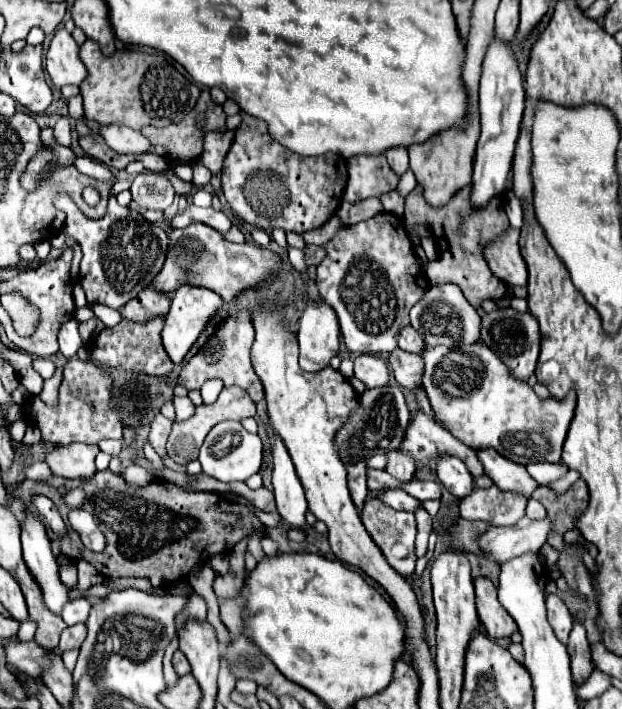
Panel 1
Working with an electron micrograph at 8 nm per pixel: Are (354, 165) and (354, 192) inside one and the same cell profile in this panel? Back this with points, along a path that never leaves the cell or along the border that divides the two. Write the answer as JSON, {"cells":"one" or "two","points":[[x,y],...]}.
{"cells":"one","points":[[356,179]]}

